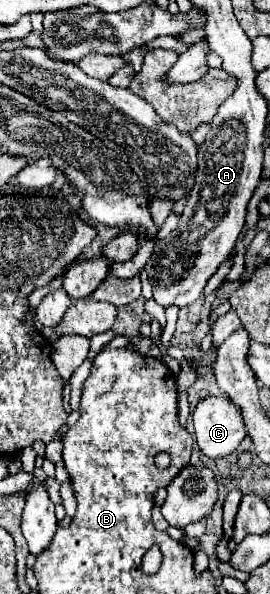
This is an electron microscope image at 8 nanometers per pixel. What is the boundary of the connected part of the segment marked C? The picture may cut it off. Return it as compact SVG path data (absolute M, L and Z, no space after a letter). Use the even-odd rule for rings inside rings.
M226 396L204 398L196 406L192 418L196 442L208 458L232 454L246 436L242 416Z

